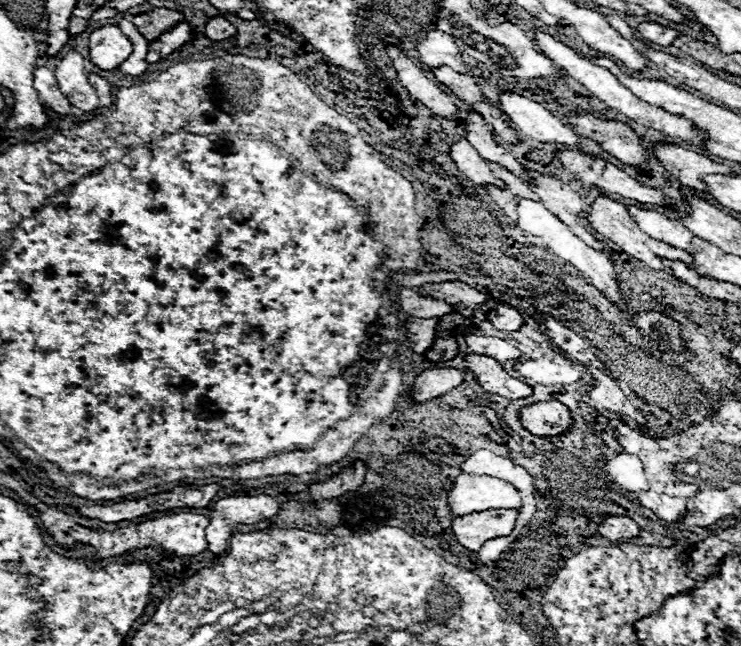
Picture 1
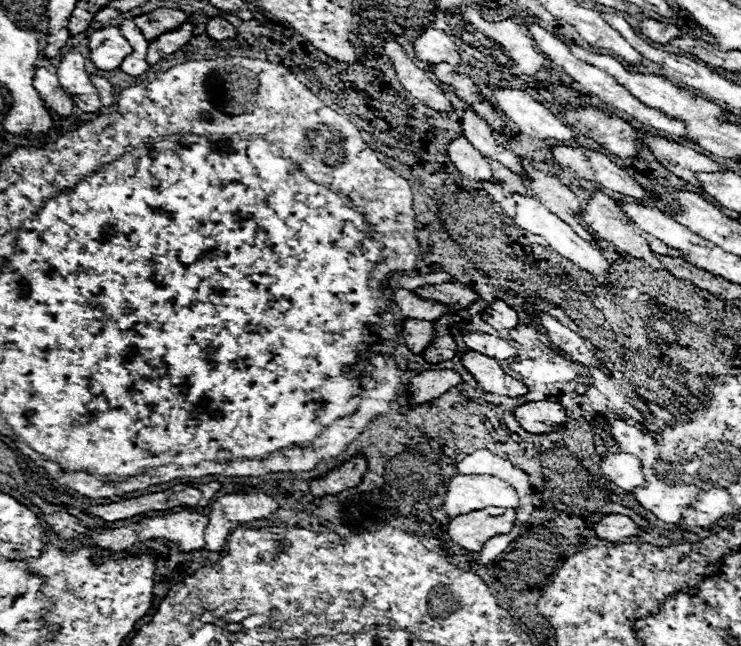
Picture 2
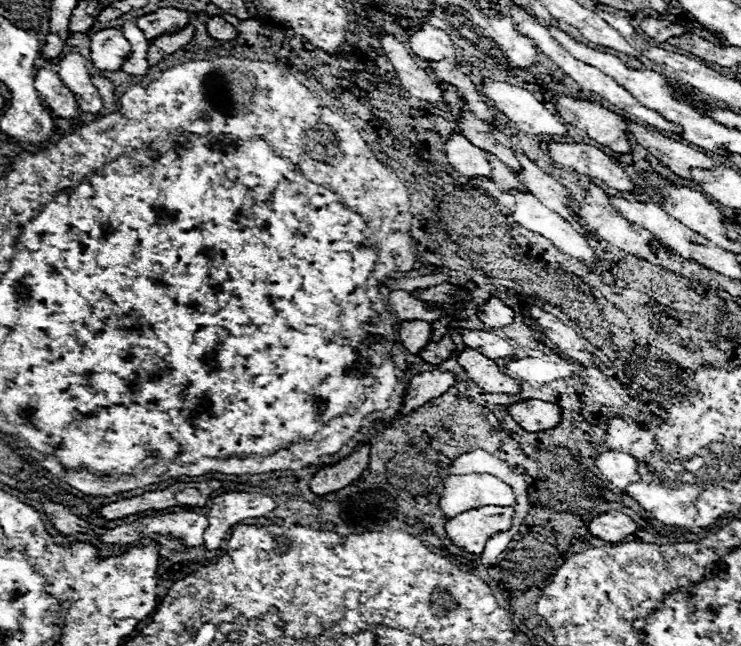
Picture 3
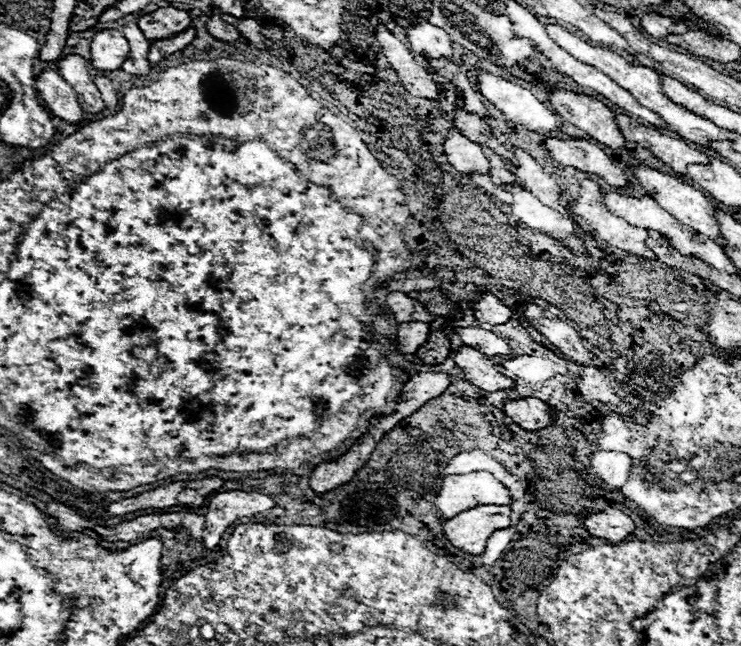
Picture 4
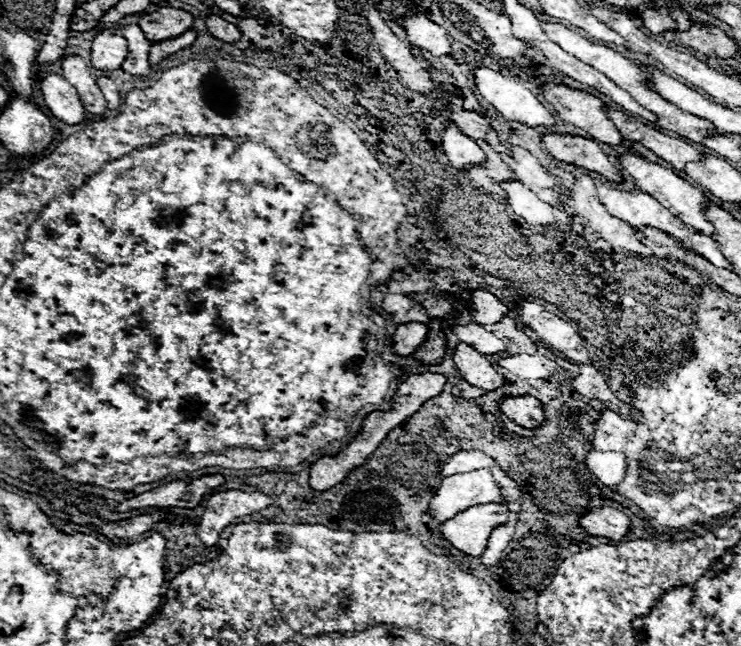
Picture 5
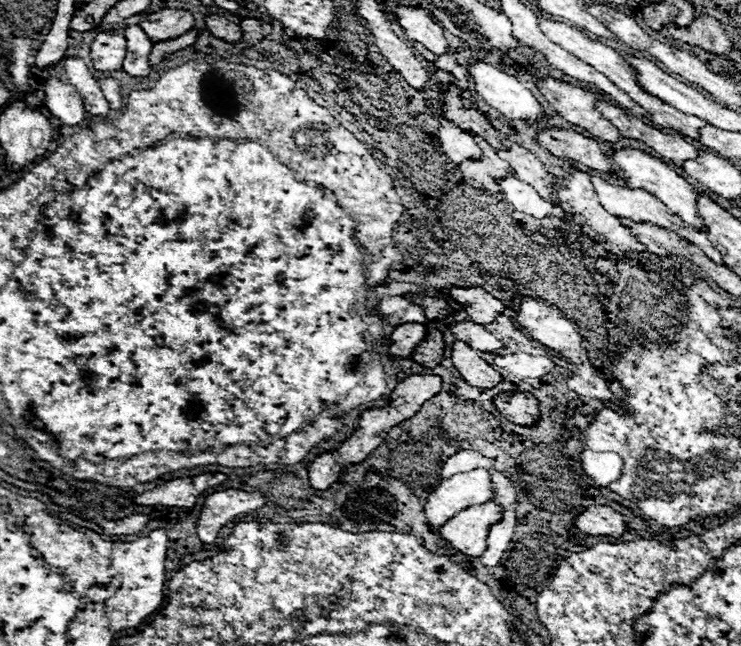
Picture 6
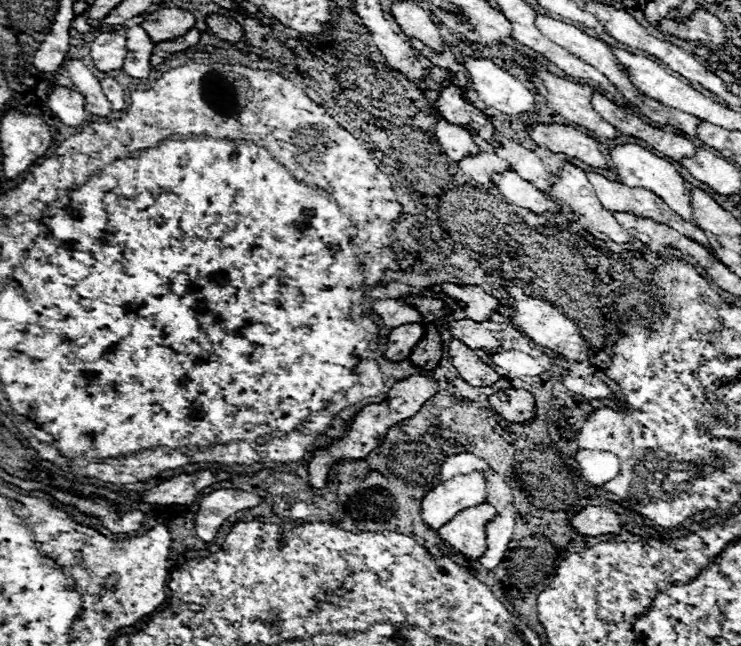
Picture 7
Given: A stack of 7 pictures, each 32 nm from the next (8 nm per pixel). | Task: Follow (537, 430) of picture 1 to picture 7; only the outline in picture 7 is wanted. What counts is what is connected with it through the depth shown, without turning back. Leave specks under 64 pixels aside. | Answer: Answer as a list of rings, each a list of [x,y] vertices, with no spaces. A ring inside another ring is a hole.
[[[506,388],[488,396],[490,406],[510,422],[526,422],[534,416],[534,398],[522,388]]]

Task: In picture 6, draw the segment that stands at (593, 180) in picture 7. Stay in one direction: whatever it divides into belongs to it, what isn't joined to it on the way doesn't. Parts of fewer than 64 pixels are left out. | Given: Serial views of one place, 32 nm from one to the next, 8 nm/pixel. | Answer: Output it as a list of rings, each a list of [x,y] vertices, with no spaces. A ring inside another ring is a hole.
[[[590,176],[590,180],[592,180],[592,184],[594,184],[594,190],[596,190],[596,194],[598,194],[600,204],[602,204],[608,212],[612,212],[612,216],[628,216],[628,218],[632,218],[632,220],[636,220],[636,222],[648,220],[648,222],[652,222],[652,224],[664,226],[664,228],[668,228],[668,230],[674,230],[678,236],[682,236],[682,238],[686,238],[688,242],[700,246],[716,264],[724,264],[720,252],[716,252],[716,248],[712,248],[712,244],[708,242],[708,236],[706,236],[704,232],[700,232],[698,228],[694,228],[694,226],[686,224],[684,220],[680,220],[680,216],[676,216],[674,212],[670,212],[654,194],[650,194],[650,192],[646,192],[646,190],[642,190],[642,188],[614,186],[614,184],[610,184],[608,180],[604,180],[604,178],[600,178],[600,176]]]

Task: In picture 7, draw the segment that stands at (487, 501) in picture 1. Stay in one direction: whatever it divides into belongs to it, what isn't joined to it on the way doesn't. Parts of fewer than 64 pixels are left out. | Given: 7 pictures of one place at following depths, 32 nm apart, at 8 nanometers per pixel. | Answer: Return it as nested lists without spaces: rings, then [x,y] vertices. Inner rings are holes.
[[[474,472],[472,476],[454,476],[452,480],[438,484],[422,498],[422,520],[432,530],[438,530],[460,510],[478,506],[484,502],[484,498],[486,488],[480,472]]]

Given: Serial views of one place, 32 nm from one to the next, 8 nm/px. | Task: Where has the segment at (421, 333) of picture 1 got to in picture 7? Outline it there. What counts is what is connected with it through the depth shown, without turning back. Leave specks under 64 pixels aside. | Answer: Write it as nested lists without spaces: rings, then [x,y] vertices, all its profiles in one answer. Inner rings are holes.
[[[404,324],[400,328],[394,328],[388,334],[384,358],[388,362],[402,362],[410,356],[410,350],[416,346],[418,340],[424,336],[424,326],[422,324]]]

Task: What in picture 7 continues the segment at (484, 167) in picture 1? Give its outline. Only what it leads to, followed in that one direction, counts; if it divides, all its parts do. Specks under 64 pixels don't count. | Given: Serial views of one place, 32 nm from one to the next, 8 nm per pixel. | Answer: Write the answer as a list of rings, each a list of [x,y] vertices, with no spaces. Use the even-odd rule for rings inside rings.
[[[440,118],[436,124],[436,140],[438,140],[442,152],[454,162],[464,158],[468,152],[476,152],[472,134],[456,124],[446,122],[444,118]]]

